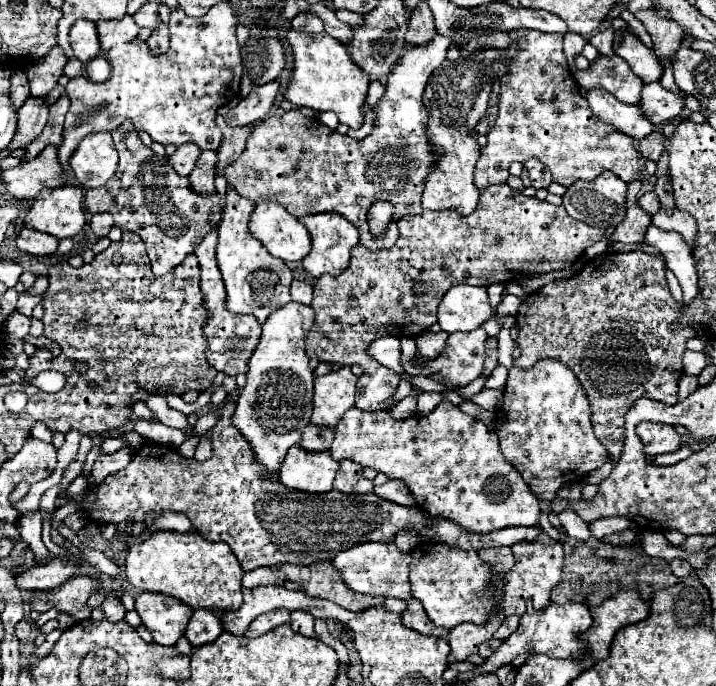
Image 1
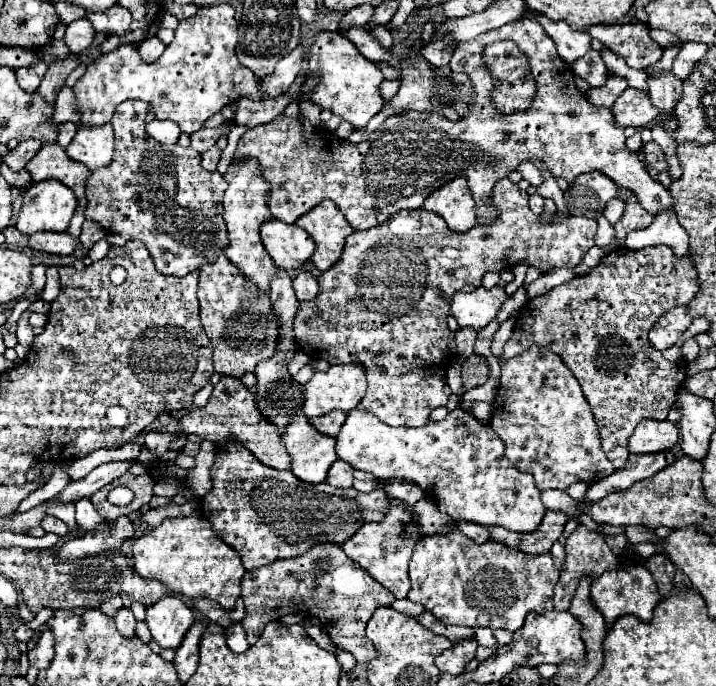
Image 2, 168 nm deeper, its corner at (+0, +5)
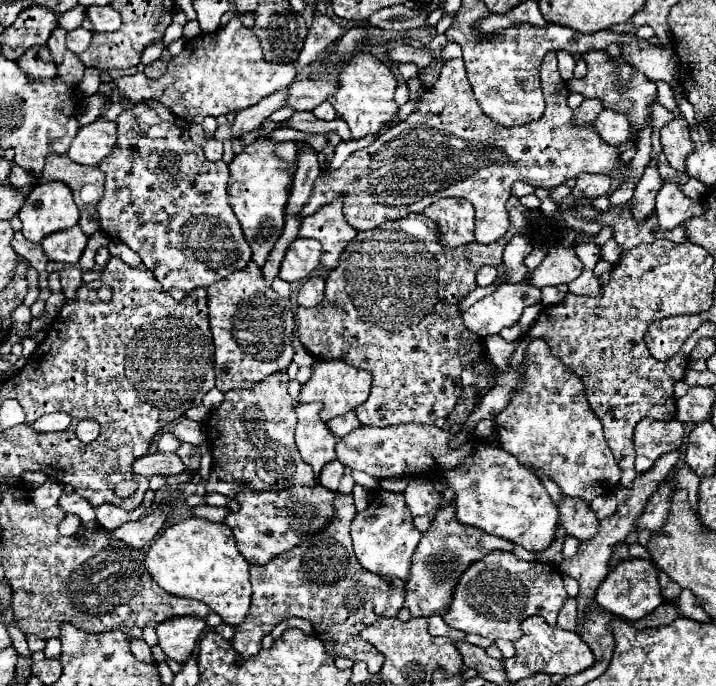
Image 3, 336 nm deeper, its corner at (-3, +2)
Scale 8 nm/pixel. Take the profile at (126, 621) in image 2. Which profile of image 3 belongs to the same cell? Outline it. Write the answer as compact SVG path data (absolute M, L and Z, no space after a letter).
M135 638L135 640L133 640L129 646L131 646L131 652L135 654L135 658L137 658L137 660L157 664L157 662L153 660L153 656L151 656L151 648L149 648L149 646L147 646L143 640L137 640L137 638Z

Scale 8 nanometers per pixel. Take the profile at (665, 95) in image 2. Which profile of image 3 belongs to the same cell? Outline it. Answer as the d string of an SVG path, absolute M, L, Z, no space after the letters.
M675 118L661 130L661 144L667 156L667 162L675 170L685 170L685 160L693 150L693 140L687 130L687 122L683 118Z

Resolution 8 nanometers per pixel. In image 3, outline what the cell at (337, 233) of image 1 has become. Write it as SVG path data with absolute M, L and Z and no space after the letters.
M333 200L315 214L305 216L299 230L301 238L315 238L321 242L321 262L331 270L337 266L341 252L355 238L355 234L357 230L353 230L343 218L341 200Z

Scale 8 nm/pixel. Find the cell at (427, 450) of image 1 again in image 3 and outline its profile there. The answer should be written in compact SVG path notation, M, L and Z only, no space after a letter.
M397 424L387 428L359 426L355 432L349 432L337 442L335 454L343 466L367 472L373 478L401 478L401 476L443 478L447 480L447 486L457 490L457 496L455 496L457 518L463 524L481 528L487 534L505 538L531 552L543 552L545 548L549 548L557 538L559 514L557 514L557 506L553 504L541 480L523 464L519 464L503 448L483 444L475 436L469 438L469 442L463 444L463 448L459 448L461 452L447 452L447 436L451 436L451 430L441 430L441 428L435 428L433 424Z

